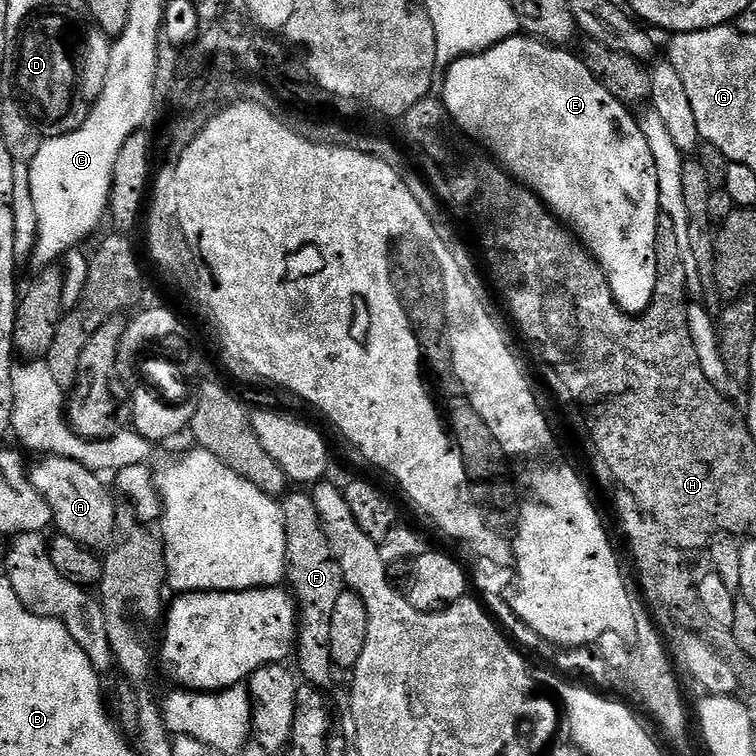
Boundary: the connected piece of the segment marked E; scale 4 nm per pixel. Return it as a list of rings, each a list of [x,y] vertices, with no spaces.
[[[517,34],[508,40],[498,42],[484,52],[464,56],[461,60],[453,62],[443,73],[443,76],[444,96],[442,95],[442,103],[452,116],[453,124],[469,140],[483,146],[493,157],[498,158],[499,163],[525,188],[536,193],[565,225],[571,226],[573,229],[581,228],[581,232],[578,232],[578,239],[591,252],[592,256],[599,262],[601,270],[608,276],[608,285],[614,294],[616,305],[623,312],[629,314],[647,313],[653,307],[660,283],[658,229],[662,213],[654,154],[650,154],[650,146],[646,142],[646,134],[642,134],[639,119],[628,113],[631,112],[629,105],[618,102],[618,98],[614,98],[614,94],[610,94],[610,90],[606,90],[606,86],[602,86],[602,82],[598,82],[598,78],[594,78],[594,74],[590,74],[590,70],[584,65],[584,61],[580,59],[579,55],[572,53],[571,56],[568,50],[563,47],[545,44],[543,40],[537,40],[527,34]]]

